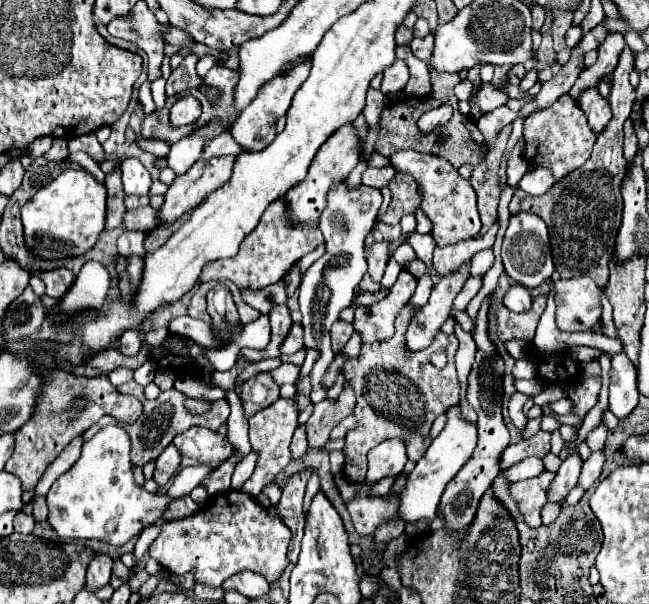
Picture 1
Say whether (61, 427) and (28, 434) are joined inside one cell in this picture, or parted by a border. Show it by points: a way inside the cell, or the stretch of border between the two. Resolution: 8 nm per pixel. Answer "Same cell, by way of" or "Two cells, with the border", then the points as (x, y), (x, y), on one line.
Same cell, by way of (45, 429)

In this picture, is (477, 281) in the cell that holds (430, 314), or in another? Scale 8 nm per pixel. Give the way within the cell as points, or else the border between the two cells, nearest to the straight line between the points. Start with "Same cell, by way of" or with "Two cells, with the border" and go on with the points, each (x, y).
Two cells, with the border (453, 311), (453, 303), (455, 297), (461, 292), (461, 289), (463, 289), (465, 283), (467, 282), (467, 279), (470, 276)

